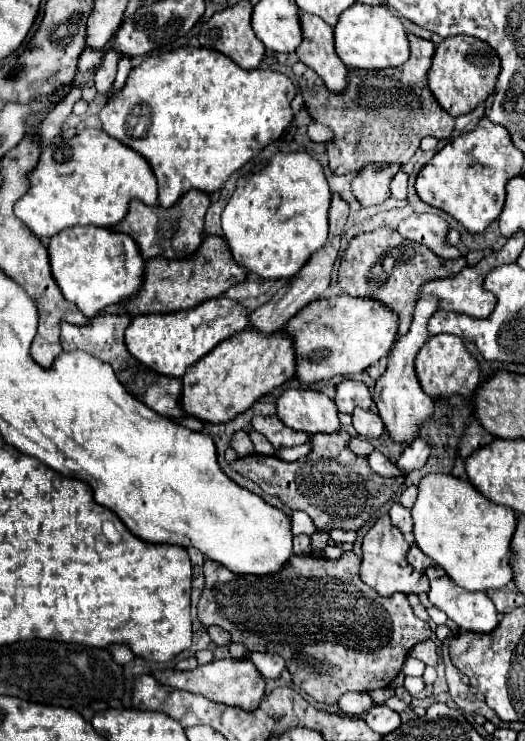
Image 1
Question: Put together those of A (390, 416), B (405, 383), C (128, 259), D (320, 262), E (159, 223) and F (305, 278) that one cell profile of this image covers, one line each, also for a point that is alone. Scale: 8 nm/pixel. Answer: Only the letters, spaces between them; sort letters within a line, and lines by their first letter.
A B
C
D F
E

